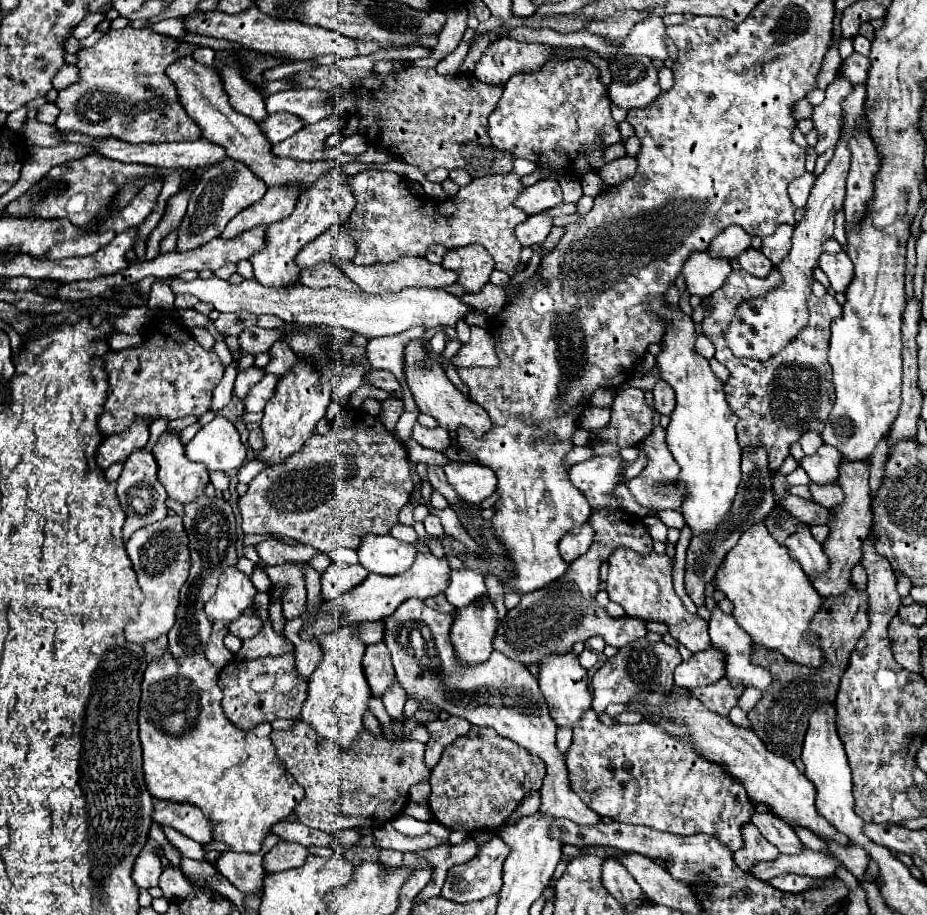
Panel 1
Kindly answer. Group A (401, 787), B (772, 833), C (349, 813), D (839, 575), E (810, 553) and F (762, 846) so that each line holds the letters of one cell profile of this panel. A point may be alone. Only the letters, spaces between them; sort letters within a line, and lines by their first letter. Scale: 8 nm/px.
A C
B
D
E
F

